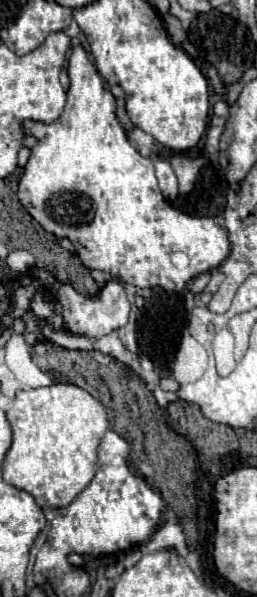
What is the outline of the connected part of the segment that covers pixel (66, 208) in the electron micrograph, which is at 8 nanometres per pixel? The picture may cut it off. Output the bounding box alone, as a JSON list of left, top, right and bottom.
[19,45,229,293]

